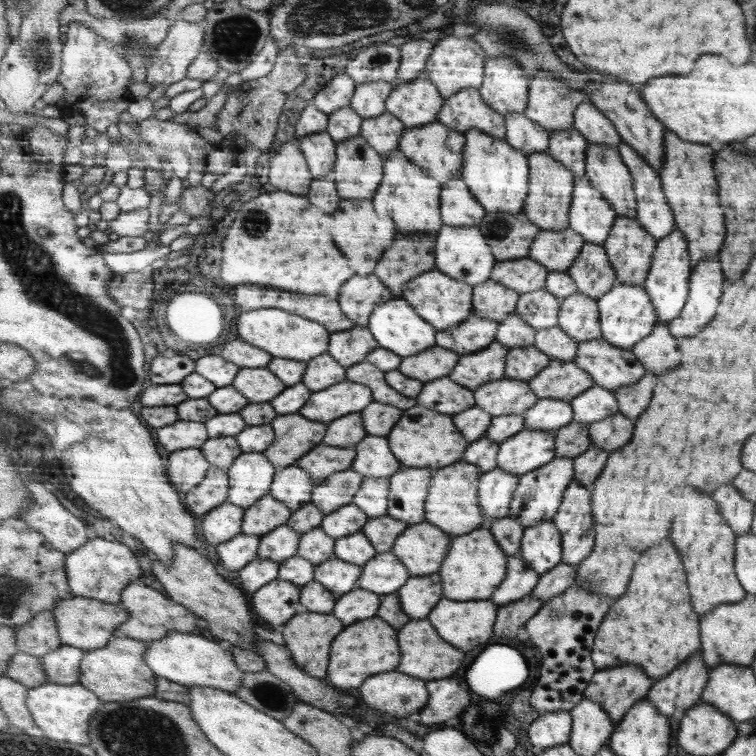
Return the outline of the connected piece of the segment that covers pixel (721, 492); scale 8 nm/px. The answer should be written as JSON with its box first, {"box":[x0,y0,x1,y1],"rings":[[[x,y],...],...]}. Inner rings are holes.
{"box":[712,486,755,534],"rings":[[[720,486],[716,492],[712,492],[712,498],[718,502],[718,510],[722,510],[722,516],[730,522],[736,534],[746,534],[751,530],[755,506],[736,492],[734,486]]]}

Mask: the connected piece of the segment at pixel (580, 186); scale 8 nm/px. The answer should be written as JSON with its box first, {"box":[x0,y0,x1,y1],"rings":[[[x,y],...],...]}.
{"box":[569,176,617,246],"rings":[[[578,176],[573,189],[572,208],[569,209],[569,228],[580,234],[588,244],[600,246],[608,238],[617,212],[610,202],[594,190],[588,176]]]}

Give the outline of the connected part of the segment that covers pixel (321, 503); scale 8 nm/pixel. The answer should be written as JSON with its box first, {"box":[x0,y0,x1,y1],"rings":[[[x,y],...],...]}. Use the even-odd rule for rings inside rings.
{"box":[310,468,364,517],"rings":[[[352,468],[343,470],[326,478],[320,485],[314,486],[310,503],[321,510],[326,517],[328,514],[341,509],[341,506],[353,503],[353,498],[364,484],[364,477]]]}

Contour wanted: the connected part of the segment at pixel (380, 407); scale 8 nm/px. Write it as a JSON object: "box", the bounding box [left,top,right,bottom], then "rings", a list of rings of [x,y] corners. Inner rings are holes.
{"box":[360,401,403,437],"rings":[[[374,401],[368,408],[362,409],[360,413],[368,435],[388,437],[394,425],[401,420],[403,412],[396,406]]]}

